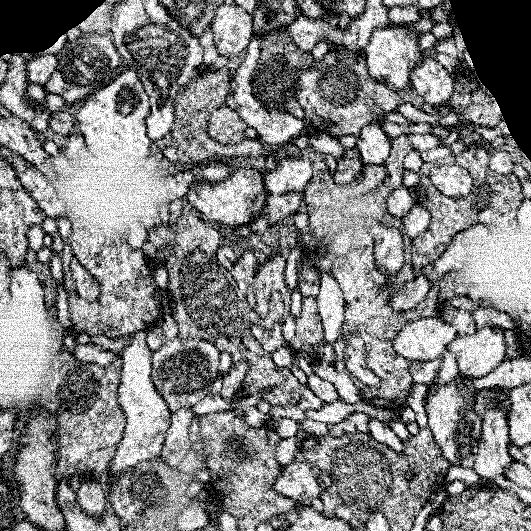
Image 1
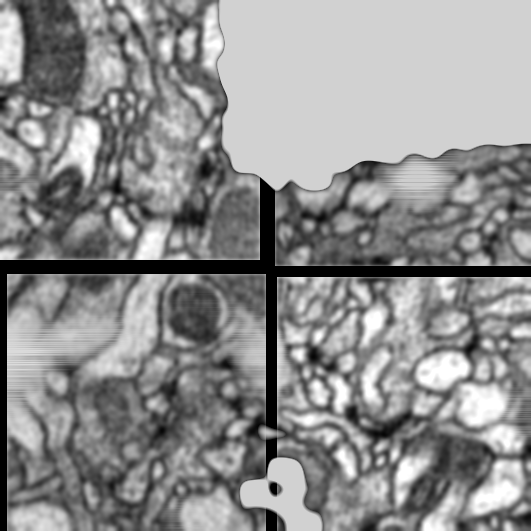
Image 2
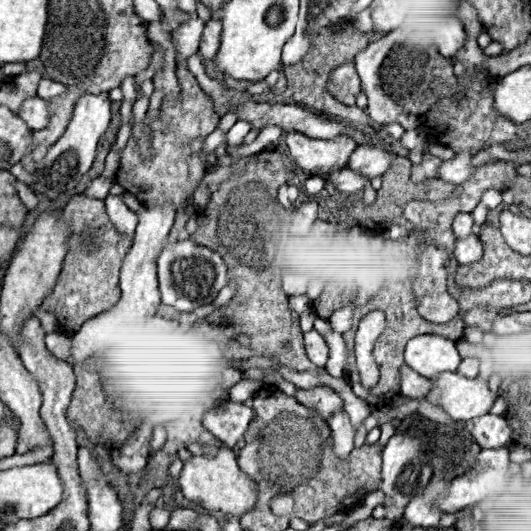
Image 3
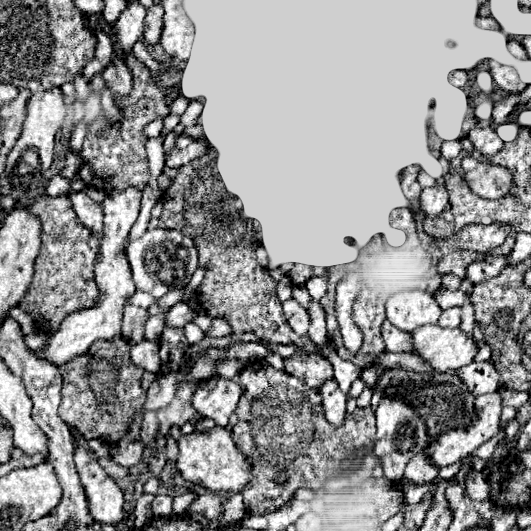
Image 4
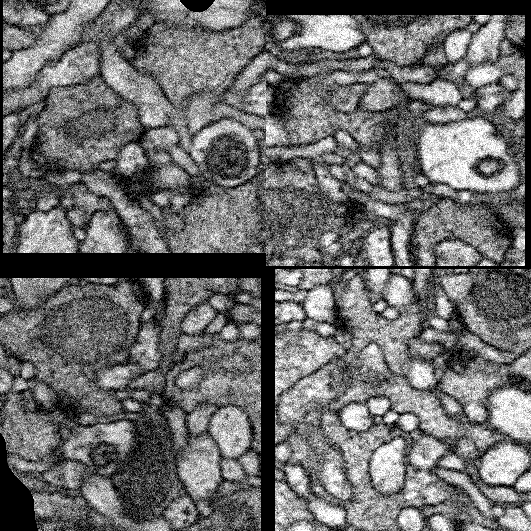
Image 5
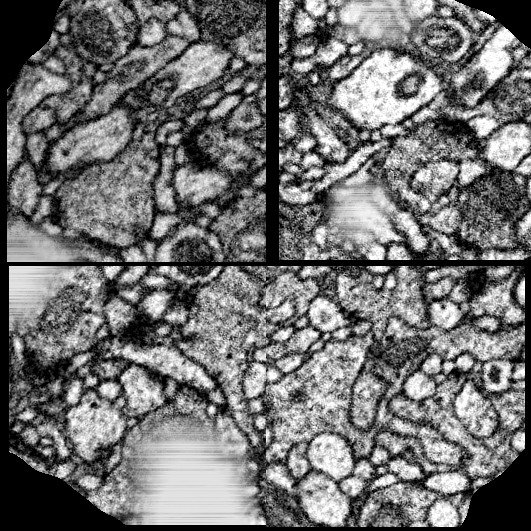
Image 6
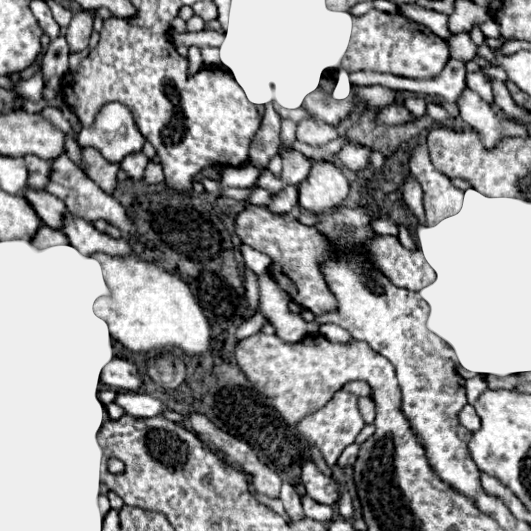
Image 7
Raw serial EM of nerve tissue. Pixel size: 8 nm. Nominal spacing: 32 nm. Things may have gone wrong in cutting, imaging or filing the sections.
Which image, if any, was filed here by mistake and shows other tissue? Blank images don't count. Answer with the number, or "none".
7

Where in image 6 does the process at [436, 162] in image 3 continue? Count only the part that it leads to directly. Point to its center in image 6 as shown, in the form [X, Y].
[440, 291]

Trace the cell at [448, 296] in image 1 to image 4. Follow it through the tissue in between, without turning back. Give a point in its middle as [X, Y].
[458, 263]

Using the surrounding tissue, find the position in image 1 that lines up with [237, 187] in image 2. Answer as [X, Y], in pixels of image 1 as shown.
[183, 258]

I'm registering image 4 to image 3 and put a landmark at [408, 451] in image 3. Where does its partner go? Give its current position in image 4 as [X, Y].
[401, 408]

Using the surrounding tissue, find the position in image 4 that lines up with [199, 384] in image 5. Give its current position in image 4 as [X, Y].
[358, 329]

